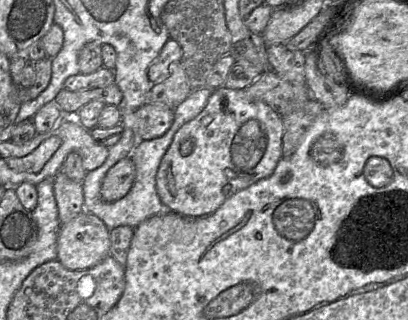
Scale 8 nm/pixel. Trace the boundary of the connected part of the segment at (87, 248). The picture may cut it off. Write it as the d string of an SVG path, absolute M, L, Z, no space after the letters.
M83 211L62 224L57 260L69 270L92 268L110 255L110 230L94 214Z

